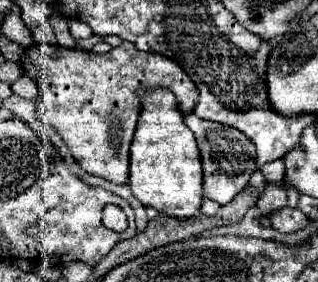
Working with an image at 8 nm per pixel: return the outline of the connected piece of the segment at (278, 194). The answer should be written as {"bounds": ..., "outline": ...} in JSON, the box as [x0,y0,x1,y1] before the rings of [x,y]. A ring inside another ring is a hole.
{"bounds":[257,184,287,216],"outline":[[[267,184],[259,202],[257,202],[257,208],[261,210],[261,214],[269,216],[273,210],[279,210],[279,208],[285,208],[285,206],[287,206],[285,188],[281,184]]]}

